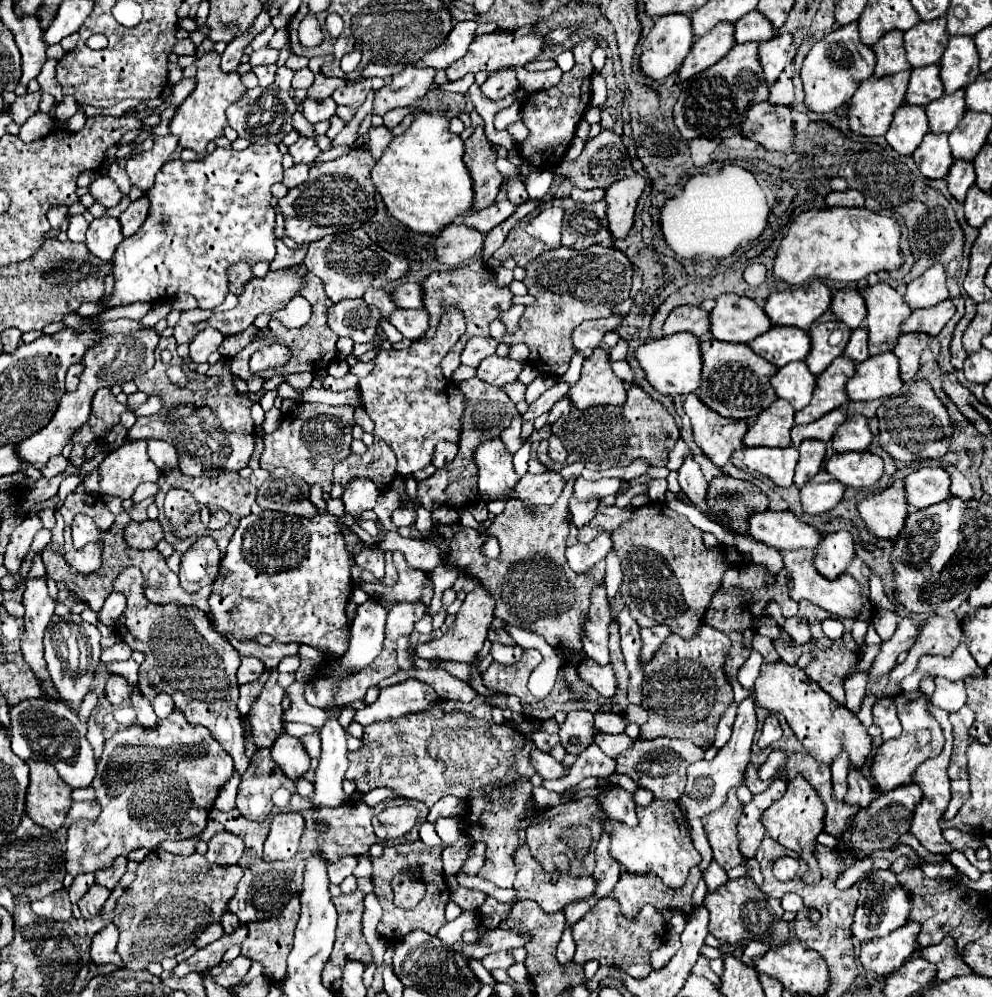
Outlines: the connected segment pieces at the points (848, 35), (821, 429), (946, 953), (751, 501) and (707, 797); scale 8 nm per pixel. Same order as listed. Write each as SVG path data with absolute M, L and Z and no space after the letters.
M849 23L825 35L819 43L815 43L801 67L801 81L805 91L805 105L815 113L829 113L849 103L855 95L859 81L865 81L873 75L875 69L875 53L865 47L859 39L857 23Z
M833 409L831 413L823 415L821 419L807 423L807 425L795 425L791 429L791 445L797 449L801 441L805 439L819 439L819 441L829 441L837 427L845 421L845 415L839 409Z
M945 937L941 943L937 945L929 945L929 947L919 947L917 949L919 955L923 959L927 959L929 963L933 963L937 967L937 981L947 981L951 977L959 977L959 975L969 975L973 973L973 969L969 965L965 965L959 957L957 957L957 949L955 949L955 941L953 937Z
M723 475L719 479L713 479L707 491L709 491L709 497L707 497L709 509L713 513L727 511L731 517L733 529L737 533L743 533L745 537L749 537L747 515L751 515L753 511L769 509L767 495L749 481L739 481Z
M747 697L745 701L739 703L737 719L733 725L733 735L727 741L727 745L723 749L719 749L719 753L713 761L707 761L705 765L703 765L703 761L697 761L687 769L687 787L679 801L681 811L687 819L701 819L701 817L709 815L711 811L719 809L725 803L727 791L737 789L743 783L743 773L745 773L745 767L751 757L751 741L753 741L755 731L757 731L755 703L753 703L753 697Z

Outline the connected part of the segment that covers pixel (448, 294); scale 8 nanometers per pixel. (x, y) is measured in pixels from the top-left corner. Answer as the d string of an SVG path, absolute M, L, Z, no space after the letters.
M473 259L469 261L465 267L459 267L459 269L449 269L449 271L435 271L431 273L423 283L421 283L421 289L423 289L423 307L427 309L429 313L429 329L425 333L425 337L433 337L433 331L437 329L437 323L439 323L439 317L443 313L443 305L441 303L447 303L447 305L459 305L465 313L465 321L467 321L467 331L465 335L457 341L457 345L453 347L453 351L449 351L441 363L441 369L443 369L443 375L445 377L451 377L453 371L459 367L459 355L465 347L465 343L471 339L471 337L487 337L489 335L489 323L493 319L499 317L501 311L507 311L511 307L511 291L505 287L505 289L499 289L495 285L493 279L485 279L481 275L481 271L485 271L485 265L481 263L481 259Z

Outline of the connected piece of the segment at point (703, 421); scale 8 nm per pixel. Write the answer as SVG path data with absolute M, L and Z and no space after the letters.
M695 393L685 395L683 411L691 419L695 443L717 467L723 467L731 453L743 447L741 439L747 433L745 421L719 417L715 411L707 409Z

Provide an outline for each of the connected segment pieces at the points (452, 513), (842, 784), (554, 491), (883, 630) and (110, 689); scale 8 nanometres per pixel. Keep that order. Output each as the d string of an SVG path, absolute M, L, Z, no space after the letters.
M443 506L432 512L432 519L435 524L453 525L458 522L458 514L454 508Z
M839 753L833 761L833 797L843 799L847 793L847 773L851 767L851 759L847 753Z
M549 471L549 473L541 473L541 475L525 473L517 481L515 493L511 493L511 497L529 501L533 505L539 505L539 503L545 505L545 503L555 503L555 499L561 495L563 487L565 487L565 481L561 479L561 475L557 471Z
M875 609L875 615L871 619L871 625L875 627L875 631L879 633L882 643L888 641L891 635L895 633L899 615L893 611L885 611L885 609Z
M111 675L105 687L105 697L109 699L109 703L121 705L129 695L131 695L131 687L127 685L127 681L119 675Z

